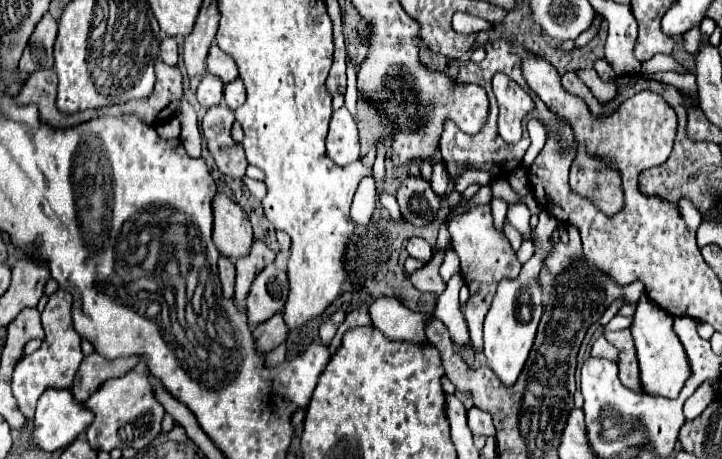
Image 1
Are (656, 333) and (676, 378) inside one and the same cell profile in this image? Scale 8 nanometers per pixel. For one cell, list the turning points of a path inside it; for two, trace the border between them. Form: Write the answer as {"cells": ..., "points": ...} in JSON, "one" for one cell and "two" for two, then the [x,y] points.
{"cells":"one","points":[[667,352]]}

